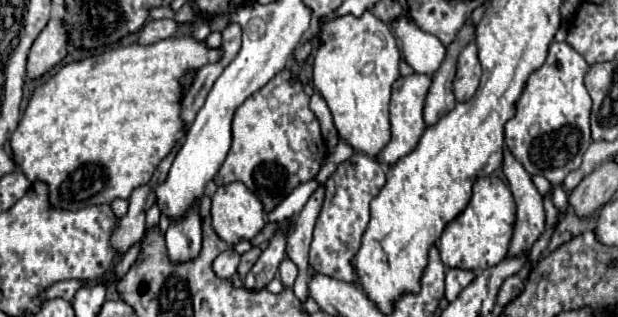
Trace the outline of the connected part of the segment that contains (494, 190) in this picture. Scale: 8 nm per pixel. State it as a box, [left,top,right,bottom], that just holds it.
[438,175,514,271]

